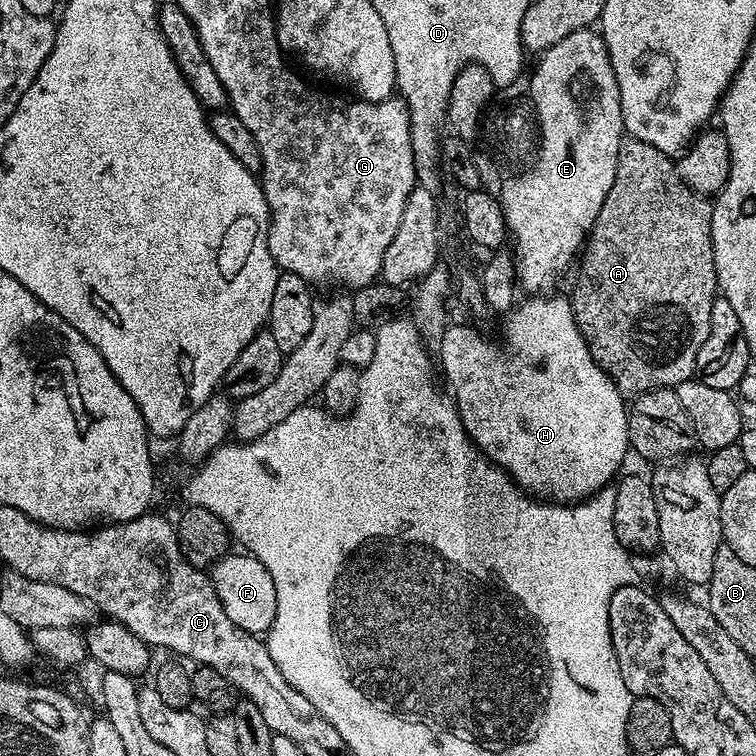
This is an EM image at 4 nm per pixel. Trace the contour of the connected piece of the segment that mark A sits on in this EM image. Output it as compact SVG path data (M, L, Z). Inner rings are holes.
M631 138L620 141L618 166L614 170L614 186L610 186L610 194L606 194L606 202L602 202L602 210L598 210L598 218L592 229L588 231L586 243L582 248L584 261L580 264L580 300L584 303L582 320L590 333L590 344L596 359L605 369L610 370L616 387L629 397L635 398L640 393L652 392L655 388L675 388L682 381L693 379L698 350L702 350L702 342L706 342L706 334L710 334L710 310L714 310L714 302L718 299L718 281L712 245L712 205L713 201L709 197L695 193L682 180L673 157L662 151L653 141ZM686 238L690 238L690 246L684 244ZM640 242L642 242L640 250L634 250L632 244L640 244Z

